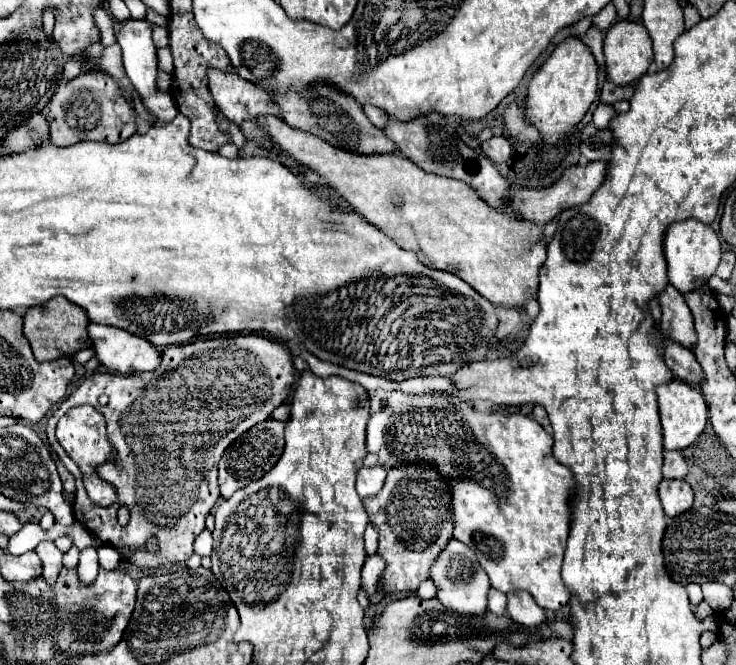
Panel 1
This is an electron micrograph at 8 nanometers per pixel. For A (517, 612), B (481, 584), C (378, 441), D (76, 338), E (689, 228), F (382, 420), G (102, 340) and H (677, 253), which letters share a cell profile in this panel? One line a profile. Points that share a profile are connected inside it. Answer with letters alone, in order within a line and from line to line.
A
B
C F
D
E H
G

